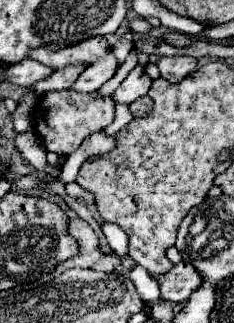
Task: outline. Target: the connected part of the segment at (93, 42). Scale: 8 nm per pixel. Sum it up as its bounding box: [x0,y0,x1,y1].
[69,38,111,64]

